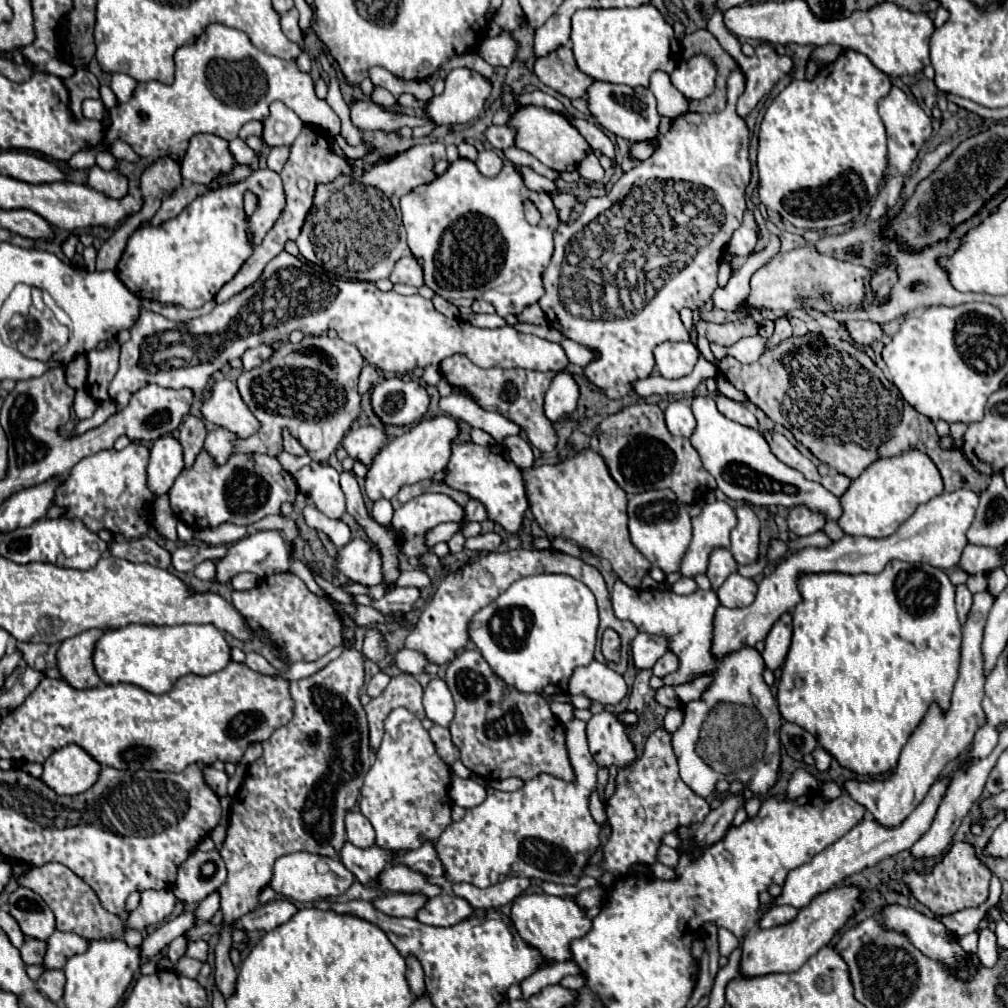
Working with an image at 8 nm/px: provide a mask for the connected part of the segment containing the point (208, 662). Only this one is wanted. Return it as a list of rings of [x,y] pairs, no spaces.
[[[132,623],[120,629],[104,631],[96,643],[94,665],[104,683],[132,683],[150,693],[166,693],[184,675],[212,675],[222,671],[230,657],[230,645],[224,633],[212,623],[206,625],[144,625]]]

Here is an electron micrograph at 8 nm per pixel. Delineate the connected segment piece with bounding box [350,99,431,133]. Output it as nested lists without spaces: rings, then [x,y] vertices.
[[[362,99],[358,101],[352,111],[352,123],[362,129],[362,131],[384,131],[384,133],[392,133],[392,131],[398,131],[400,127],[417,127],[424,126],[431,122],[430,118],[421,119],[416,117],[410,117],[402,111],[388,111],[384,109],[382,105],[374,103],[374,101],[368,101],[368,99]]]

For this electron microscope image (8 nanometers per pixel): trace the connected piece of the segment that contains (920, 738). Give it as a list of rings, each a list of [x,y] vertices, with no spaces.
[[[988,591],[974,595],[974,605],[970,609],[968,623],[962,627],[962,659],[960,659],[960,671],[958,671],[958,679],[956,679],[954,693],[952,693],[950,711],[946,715],[942,715],[938,705],[930,705],[930,711],[926,713],[926,717],[918,725],[918,729],[912,733],[910,741],[904,745],[904,749],[900,753],[898,767],[894,769],[894,773],[888,779],[868,781],[868,783],[860,783],[860,781],[844,783],[848,795],[854,801],[858,801],[860,805],[864,805],[866,811],[870,811],[874,815],[874,819],[888,829],[904,823],[904,819],[924,801],[928,789],[938,779],[944,765],[950,759],[954,759],[964,747],[968,747],[972,743],[976,731],[984,725],[982,699],[984,699],[986,675],[984,675],[984,665],[982,665],[984,661],[982,661],[980,643],[982,643],[982,629],[986,623],[986,615],[988,615],[992,603],[994,603],[994,597]]]

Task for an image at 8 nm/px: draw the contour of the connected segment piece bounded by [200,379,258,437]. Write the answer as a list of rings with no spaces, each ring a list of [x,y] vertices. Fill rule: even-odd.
[[[226,379],[214,383],[210,397],[200,407],[200,413],[206,421],[226,427],[240,437],[248,437],[258,429],[258,421],[244,405],[236,385]]]

